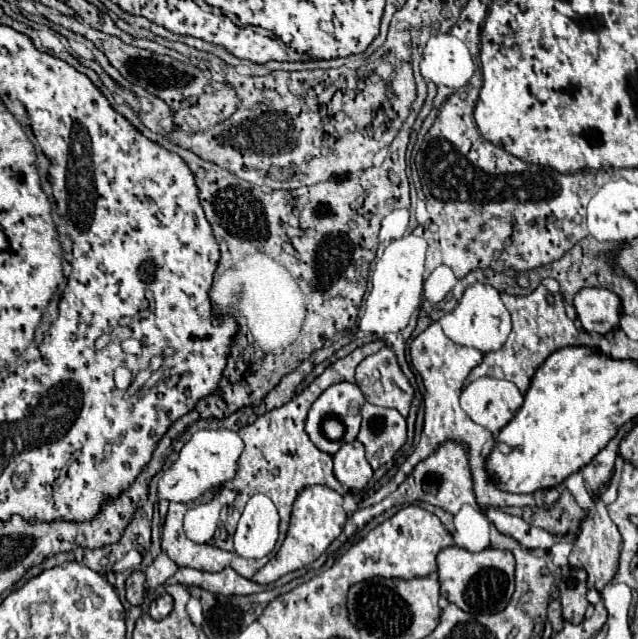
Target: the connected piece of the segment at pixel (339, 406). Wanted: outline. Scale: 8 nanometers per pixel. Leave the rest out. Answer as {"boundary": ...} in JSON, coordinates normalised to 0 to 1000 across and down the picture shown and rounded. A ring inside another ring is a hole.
{"boundary":[[[531,598],[516,604],[487,635],[484,651],[481,651],[481,679],[491,689],[491,695],[506,704],[516,707],[519,714],[541,695],[541,692],[553,692],[563,679],[563,667],[566,667],[566,635],[572,632],[572,620],[566,617],[566,607],[560,601],[550,598]],[[513,651],[528,651],[538,664],[541,664],[541,679],[534,689],[513,689],[513,682],[503,673],[503,660]]]}

